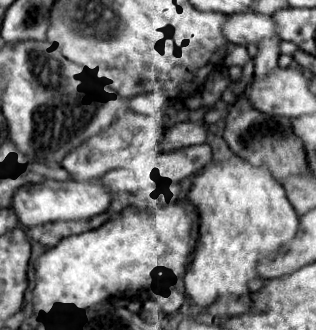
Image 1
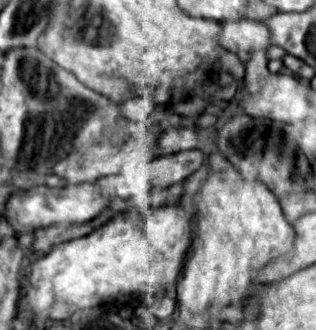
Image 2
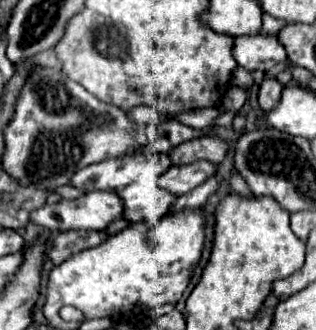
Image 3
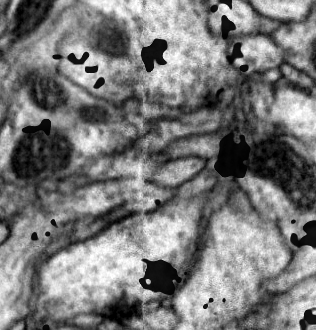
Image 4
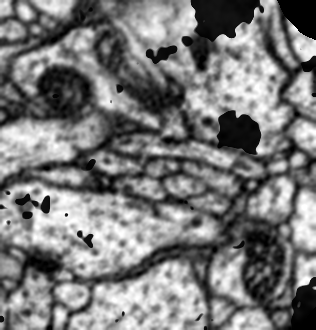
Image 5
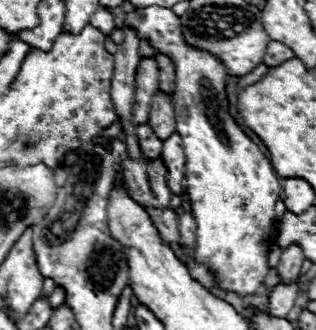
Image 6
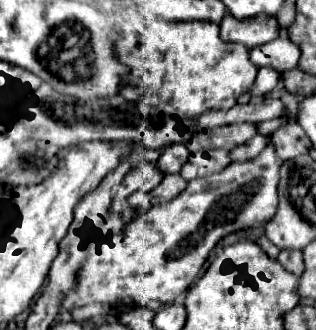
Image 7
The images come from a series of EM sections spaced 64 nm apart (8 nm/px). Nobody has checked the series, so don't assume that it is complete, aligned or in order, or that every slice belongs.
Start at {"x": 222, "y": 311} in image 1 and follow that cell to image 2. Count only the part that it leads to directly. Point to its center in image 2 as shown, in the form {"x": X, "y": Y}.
{"x": 233, "y": 314}

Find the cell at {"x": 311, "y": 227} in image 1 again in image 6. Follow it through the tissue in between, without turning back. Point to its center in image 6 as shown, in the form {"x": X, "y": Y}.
{"x": 283, "y": 14}

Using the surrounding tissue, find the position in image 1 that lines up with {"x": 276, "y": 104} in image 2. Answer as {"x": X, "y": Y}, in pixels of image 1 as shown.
{"x": 286, "y": 99}

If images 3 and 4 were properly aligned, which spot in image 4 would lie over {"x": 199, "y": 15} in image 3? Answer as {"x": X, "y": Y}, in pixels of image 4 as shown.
{"x": 191, "y": 11}

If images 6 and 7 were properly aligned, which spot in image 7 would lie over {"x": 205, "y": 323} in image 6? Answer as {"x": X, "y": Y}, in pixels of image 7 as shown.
{"x": 15, "y": 276}

